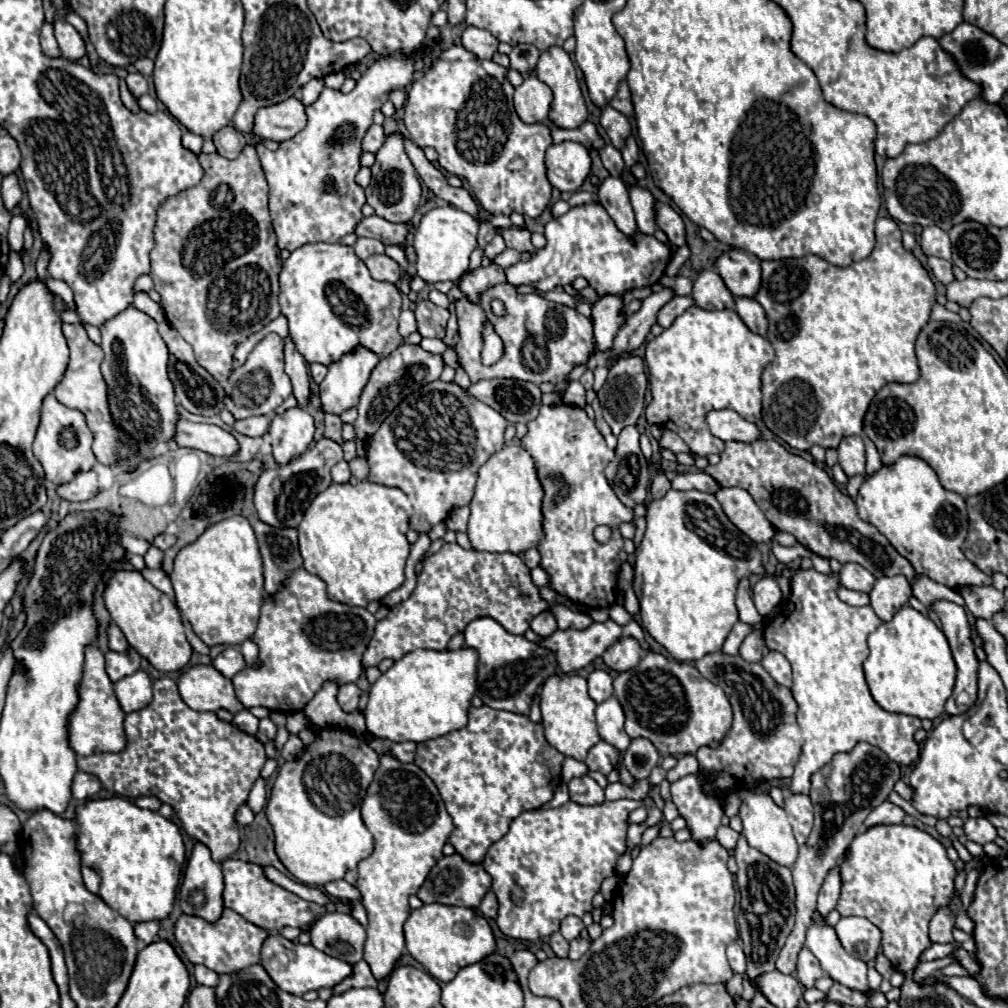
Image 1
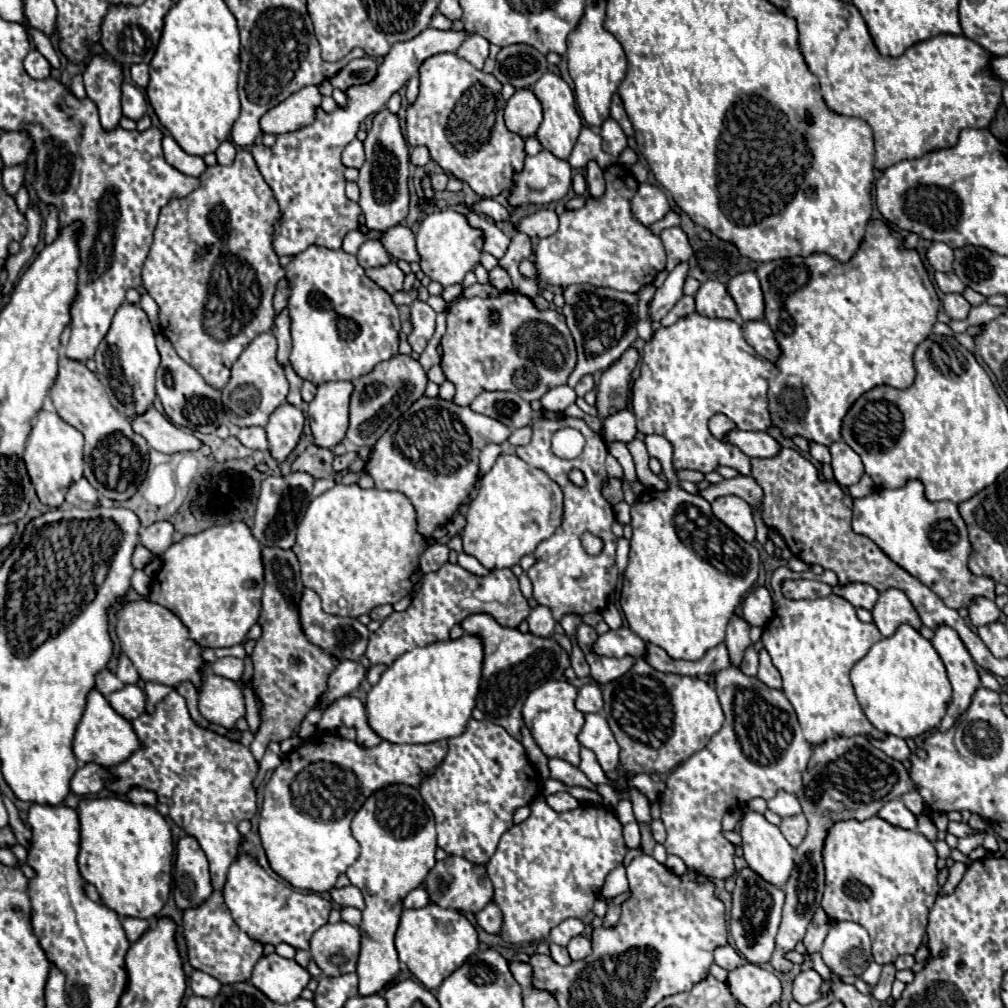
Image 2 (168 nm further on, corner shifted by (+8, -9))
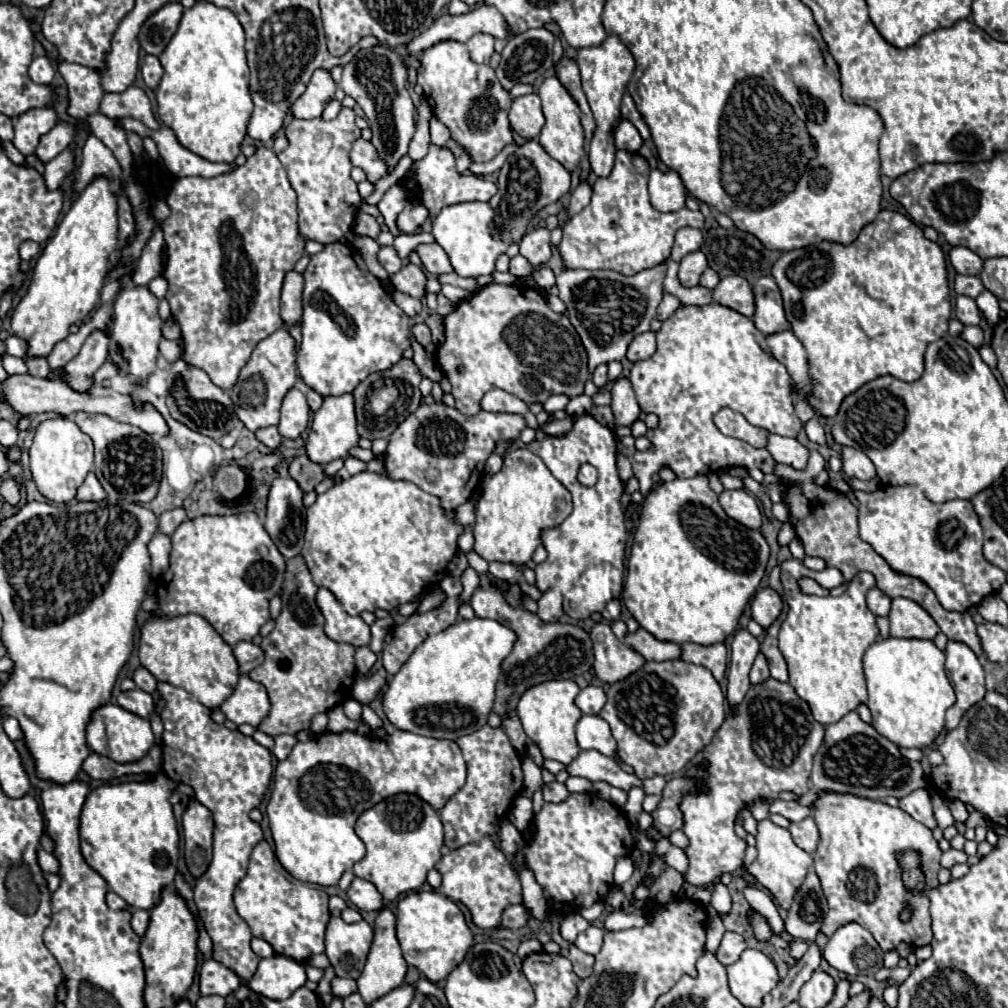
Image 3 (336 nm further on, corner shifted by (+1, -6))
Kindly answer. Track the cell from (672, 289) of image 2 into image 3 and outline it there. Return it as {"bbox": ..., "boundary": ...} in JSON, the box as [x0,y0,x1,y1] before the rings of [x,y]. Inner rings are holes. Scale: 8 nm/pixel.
{"bbox":[679,251,707,287],"boundary":[[[693,251],[679,263],[679,281],[685,287],[695,287],[705,269],[707,269],[707,257],[701,251]]]}

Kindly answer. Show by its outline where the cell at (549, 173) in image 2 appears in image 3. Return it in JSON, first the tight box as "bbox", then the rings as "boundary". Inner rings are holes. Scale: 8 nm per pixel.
{"bbox":[433,141,571,277],"boundary":[[[525,141],[499,169],[499,183],[495,197],[489,203],[467,201],[445,207],[433,219],[435,241],[445,249],[449,261],[461,277],[479,277],[495,271],[495,261],[507,251],[511,243],[519,243],[525,235],[529,221],[549,203],[555,203],[571,187],[569,171],[547,155],[547,151],[535,141]],[[505,199],[505,211],[503,211]]]}

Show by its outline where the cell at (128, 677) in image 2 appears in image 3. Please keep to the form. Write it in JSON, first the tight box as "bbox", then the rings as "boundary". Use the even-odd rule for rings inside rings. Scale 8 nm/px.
{"bbox":[133,667,157,693],"boundary":[[[139,667],[139,669],[135,671],[133,681],[135,681],[135,685],[137,685],[139,689],[143,689],[143,691],[147,691],[147,693],[155,693],[155,689],[157,689],[157,679],[155,679],[145,667]]]}

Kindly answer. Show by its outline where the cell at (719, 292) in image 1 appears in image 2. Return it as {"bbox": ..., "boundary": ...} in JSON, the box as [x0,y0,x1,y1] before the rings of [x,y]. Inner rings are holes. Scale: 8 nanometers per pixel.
{"bbox":[696,280,740,322],"boundary":[[[706,280],[696,292],[696,312],[706,318],[728,318],[740,322],[734,300],[730,298],[726,286],[716,280]]]}

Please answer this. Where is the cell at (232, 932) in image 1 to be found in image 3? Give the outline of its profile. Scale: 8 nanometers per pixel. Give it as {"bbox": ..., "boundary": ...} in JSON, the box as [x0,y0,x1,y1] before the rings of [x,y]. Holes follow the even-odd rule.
{"bbox":[157,683,273,983],"boundary":[[[159,683],[157,691],[165,699],[161,711],[163,731],[163,773],[179,783],[187,783],[195,789],[195,799],[213,811],[213,859],[209,869],[195,883],[195,905],[199,917],[213,941],[213,959],[231,967],[245,983],[257,969],[259,957],[251,951],[251,929],[239,917],[233,905],[233,891],[245,877],[249,855],[255,843],[263,839],[259,823],[249,819],[249,811],[259,807],[263,793],[273,775],[271,751],[245,737],[239,731],[231,731],[225,725],[211,719],[211,709],[201,705],[191,693],[171,683]]]}

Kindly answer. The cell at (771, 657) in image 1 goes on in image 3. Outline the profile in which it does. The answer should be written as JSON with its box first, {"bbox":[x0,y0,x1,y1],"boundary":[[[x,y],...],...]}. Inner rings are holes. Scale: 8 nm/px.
{"bbox":[761,613,787,681],"boundary":[[[785,613],[765,631],[765,639],[761,643],[761,653],[765,655],[765,659],[769,663],[771,677],[777,681],[787,681],[787,663],[785,663],[785,657],[781,655],[781,651],[777,647],[777,631],[779,631],[783,617],[785,617]]]}

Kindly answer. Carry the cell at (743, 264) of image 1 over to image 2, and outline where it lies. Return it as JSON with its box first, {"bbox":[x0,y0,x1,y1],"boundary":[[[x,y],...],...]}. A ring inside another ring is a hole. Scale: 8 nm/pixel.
{"bbox":[726,270,764,320],"boundary":[[[748,270],[732,276],[726,288],[736,302],[742,320],[760,320],[764,316],[764,298],[756,272]]]}

